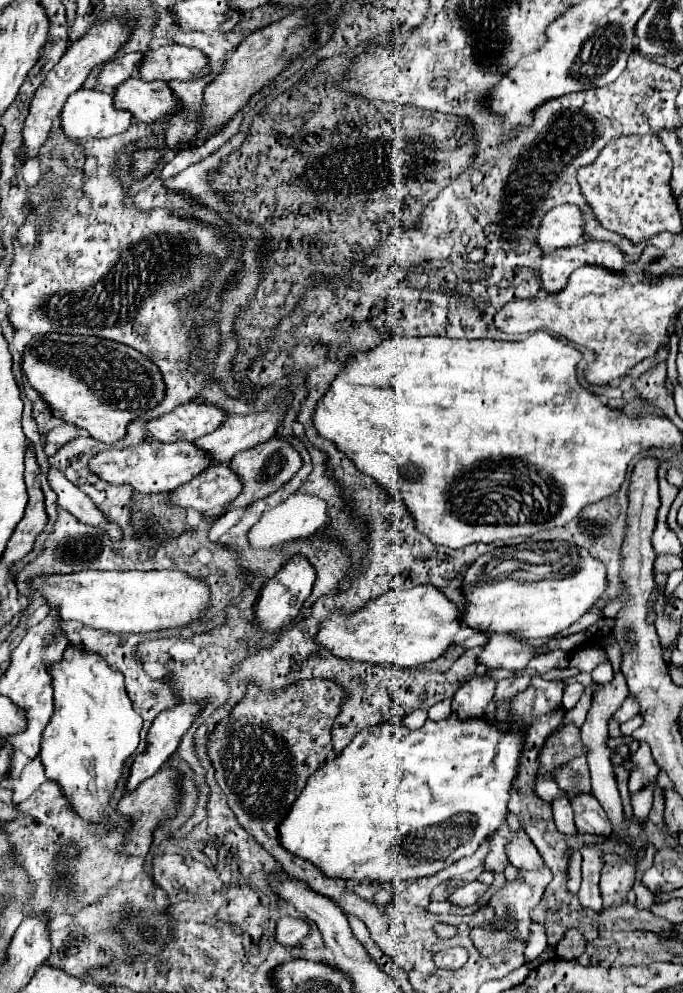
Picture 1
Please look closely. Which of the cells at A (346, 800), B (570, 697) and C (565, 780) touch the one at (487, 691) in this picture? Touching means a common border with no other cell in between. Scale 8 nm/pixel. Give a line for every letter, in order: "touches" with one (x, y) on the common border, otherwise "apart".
A: touches (466, 719)
B: apart
C: apart

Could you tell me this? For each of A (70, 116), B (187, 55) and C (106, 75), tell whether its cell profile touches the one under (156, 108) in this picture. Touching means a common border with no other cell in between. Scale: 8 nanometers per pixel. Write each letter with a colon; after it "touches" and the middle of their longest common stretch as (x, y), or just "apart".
A: touches (121, 109)
B: touches (150, 80)
C: touches (125, 79)

